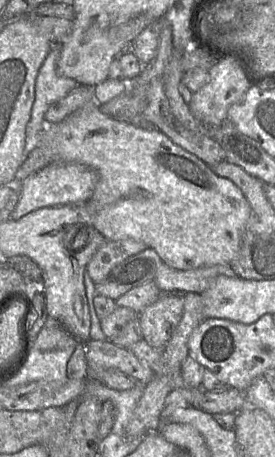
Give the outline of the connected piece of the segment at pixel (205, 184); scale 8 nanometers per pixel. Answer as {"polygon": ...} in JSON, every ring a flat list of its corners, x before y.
{"polygon":[[93,98,81,108,70,114,62,122,48,125,53,126,54,129,55,146,57,146,56,161,82,164,94,170,98,175,95,190,88,201,92,214,92,222,96,230,99,231,106,240,116,241,133,239,142,242,148,248,155,250,165,264,177,270,187,271,219,264,230,265,239,251,240,239,251,213,251,207,241,190,230,180,217,176,209,165,173,143,158,129,147,130,134,126,127,121,108,117,101,112,100,105,101,104]]}

